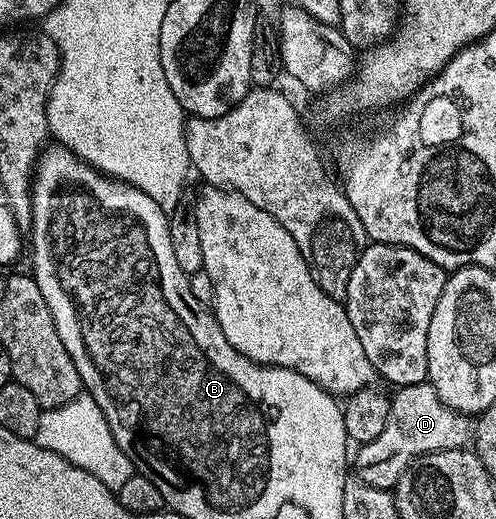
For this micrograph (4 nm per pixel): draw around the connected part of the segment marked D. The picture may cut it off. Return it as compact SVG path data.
M431 382L401 386L391 395L390 416L386 428L372 442L365 442L355 451L354 466L360 469L359 481L374 488L392 490L415 458L436 450L463 450L473 441L474 422L469 415L450 408L438 396Z

